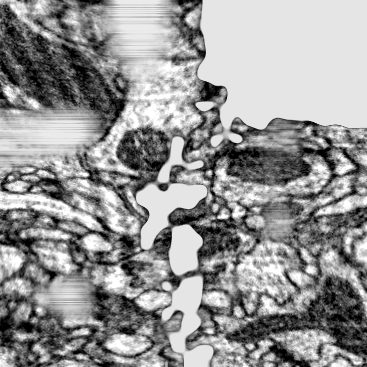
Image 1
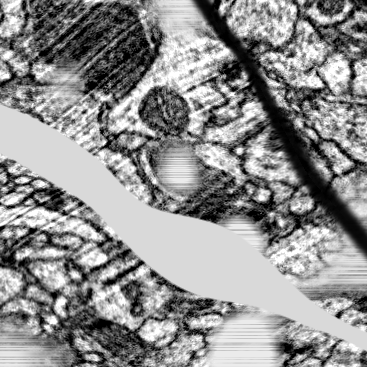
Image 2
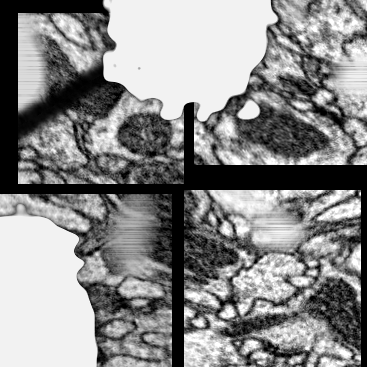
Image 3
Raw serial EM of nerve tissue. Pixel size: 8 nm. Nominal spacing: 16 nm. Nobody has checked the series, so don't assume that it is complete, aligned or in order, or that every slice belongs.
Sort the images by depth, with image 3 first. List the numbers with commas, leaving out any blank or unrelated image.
3, 2, 1

